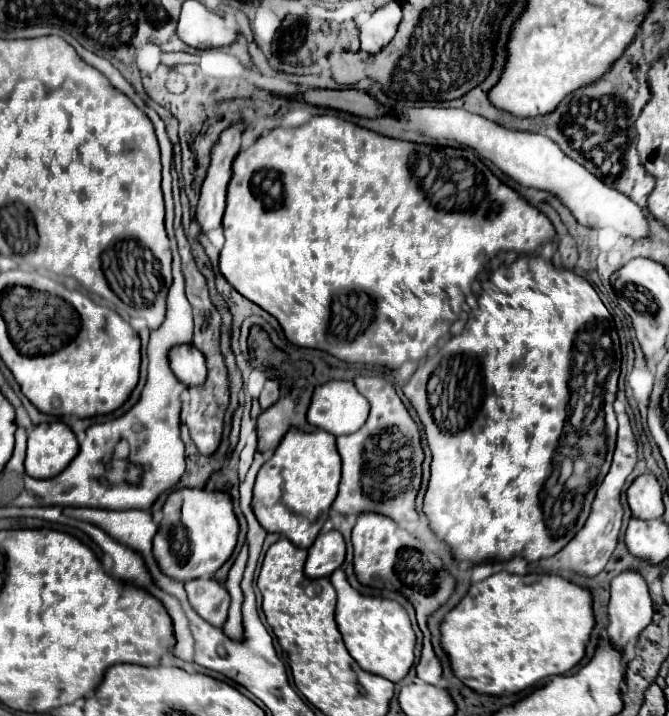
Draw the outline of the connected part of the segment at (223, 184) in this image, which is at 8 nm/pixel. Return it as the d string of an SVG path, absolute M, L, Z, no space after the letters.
M236 123L234 127L226 129L212 149L212 161L196 207L196 221L202 227L202 231L214 229L222 223L228 195L226 189L232 179L232 163L240 151L242 131L244 131L242 123Z

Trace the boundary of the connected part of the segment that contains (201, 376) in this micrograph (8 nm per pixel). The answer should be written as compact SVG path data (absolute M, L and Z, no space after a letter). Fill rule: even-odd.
M194 345L174 347L170 351L170 369L186 387L198 387L208 377L206 359Z

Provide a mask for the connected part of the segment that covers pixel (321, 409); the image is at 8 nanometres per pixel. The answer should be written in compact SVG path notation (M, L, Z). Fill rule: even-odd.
M328 381L314 389L308 423L336 437L350 435L364 425L368 411L366 397L358 393L352 381Z

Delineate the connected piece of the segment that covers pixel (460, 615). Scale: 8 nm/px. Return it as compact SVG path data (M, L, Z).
M500 571L474 583L468 595L444 617L440 645L458 679L476 693L500 697L534 687L546 677L568 673L584 657L584 641L590 639L592 627L592 595L586 589L568 583L560 575L512 575Z

